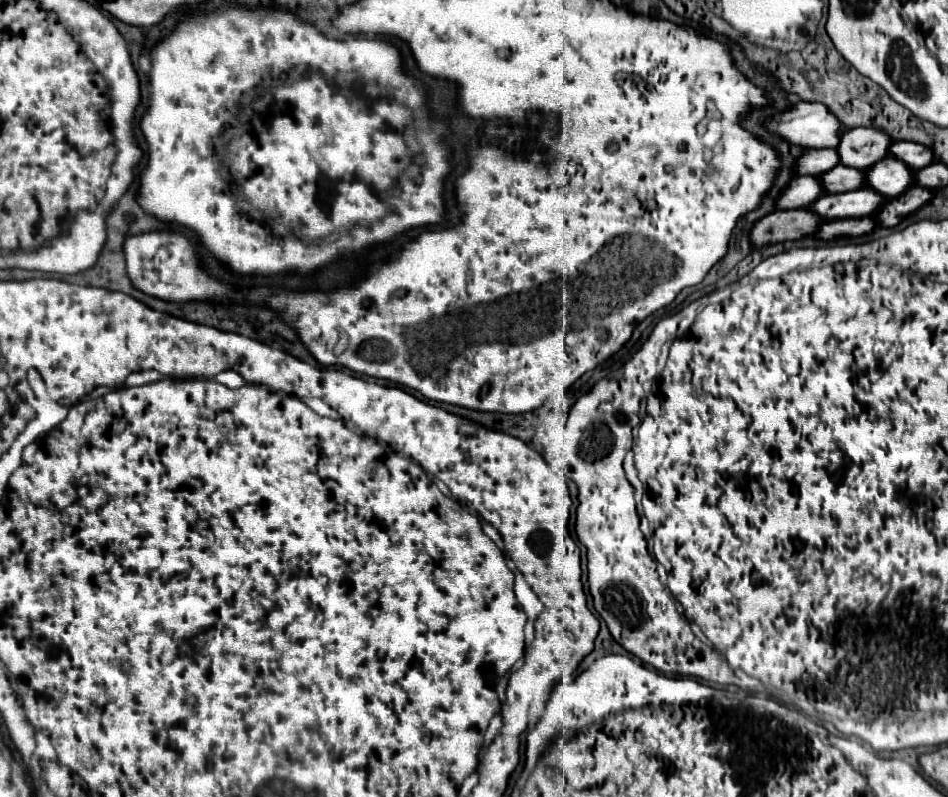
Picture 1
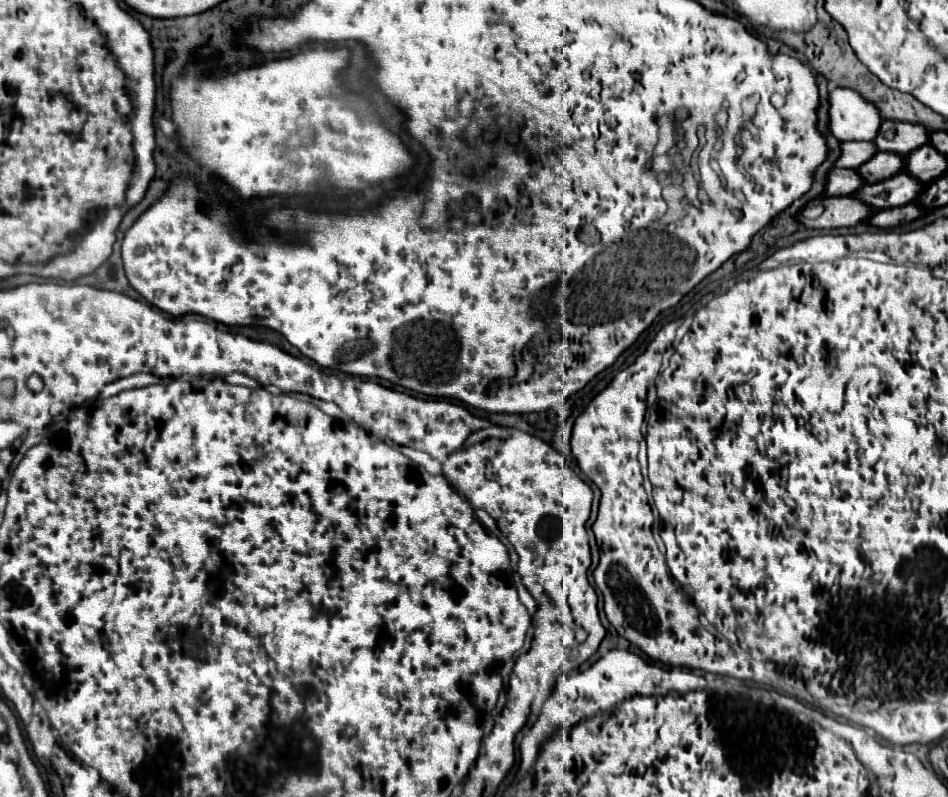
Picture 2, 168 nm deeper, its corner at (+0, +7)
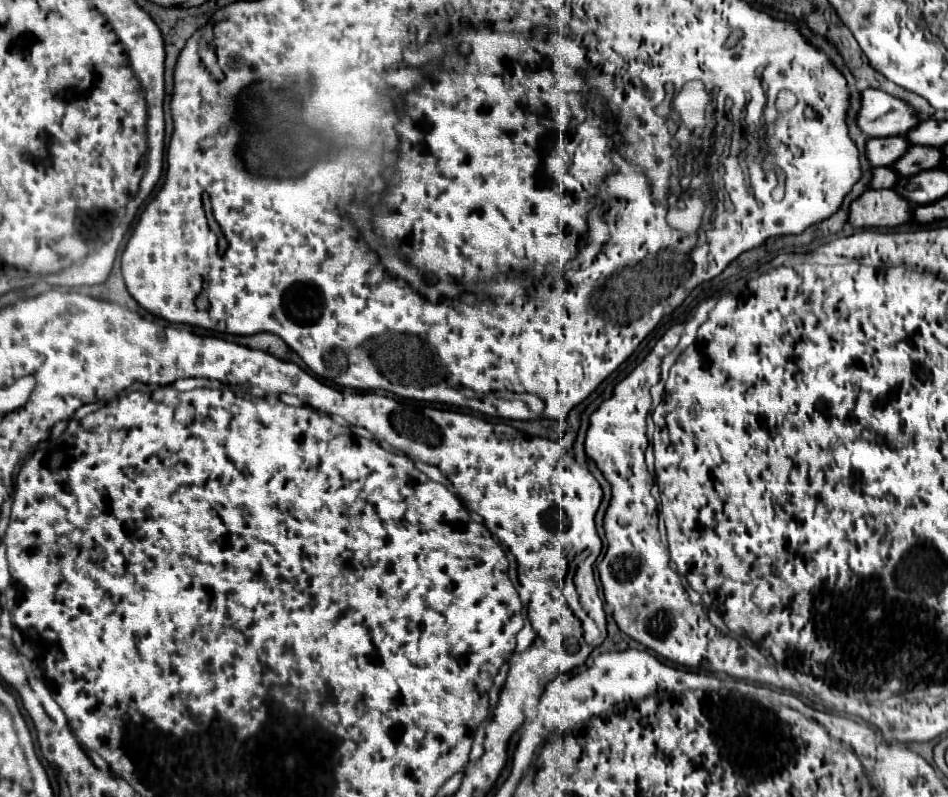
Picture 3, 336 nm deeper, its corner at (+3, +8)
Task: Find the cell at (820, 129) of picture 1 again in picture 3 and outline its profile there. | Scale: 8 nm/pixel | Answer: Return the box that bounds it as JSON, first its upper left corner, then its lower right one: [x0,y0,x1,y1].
[858,89,920,137]

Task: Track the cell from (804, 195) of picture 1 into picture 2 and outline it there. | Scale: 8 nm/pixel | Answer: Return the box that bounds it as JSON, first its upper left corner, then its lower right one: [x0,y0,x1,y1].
[825,168,865,196]

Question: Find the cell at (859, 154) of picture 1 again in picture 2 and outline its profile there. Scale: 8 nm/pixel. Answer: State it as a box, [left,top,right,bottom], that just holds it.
[873,120,929,156]

